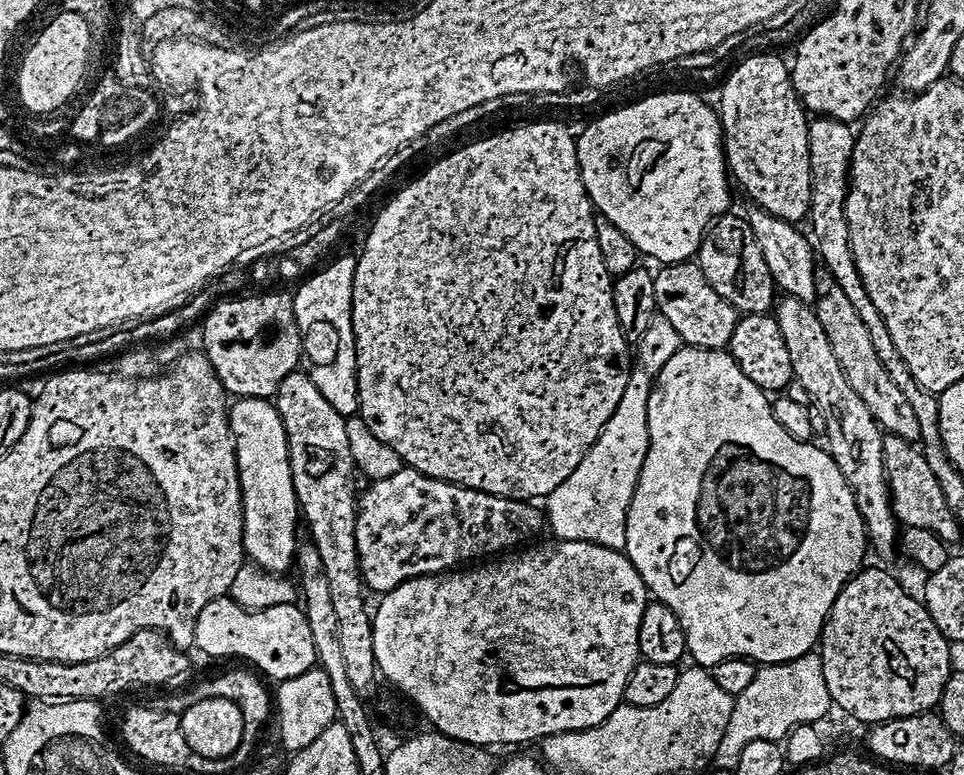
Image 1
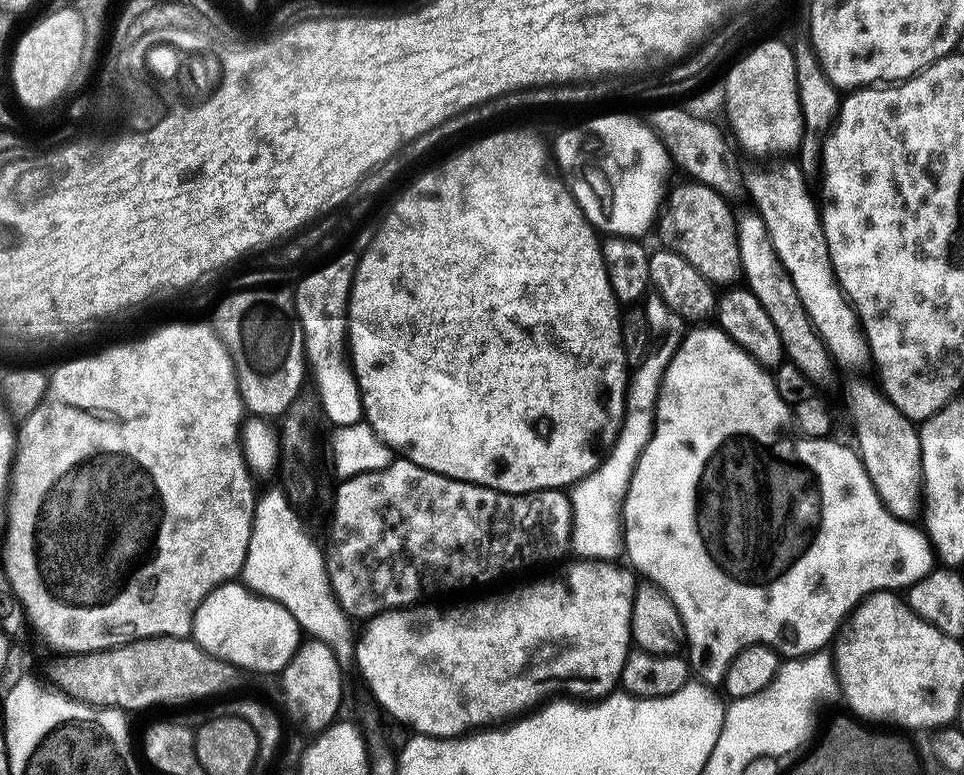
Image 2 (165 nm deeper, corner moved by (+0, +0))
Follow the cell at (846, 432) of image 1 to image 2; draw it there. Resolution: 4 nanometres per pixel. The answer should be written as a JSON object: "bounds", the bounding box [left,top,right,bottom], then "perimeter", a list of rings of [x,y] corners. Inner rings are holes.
{"bounds":[736,215,834,389],"perimeter":[[[741,215],[736,222],[740,265],[743,277],[748,278],[746,287],[758,302],[762,302],[762,310],[766,310],[770,322],[774,322],[774,330],[778,330],[778,338],[782,338],[787,363],[798,366],[817,389],[828,388],[834,373],[832,355],[822,342],[810,314],[806,314],[806,306],[802,306],[802,298],[798,298],[798,290],[794,290],[794,282],[790,282],[790,274],[782,266],[763,221],[759,215],[751,215]]]}

